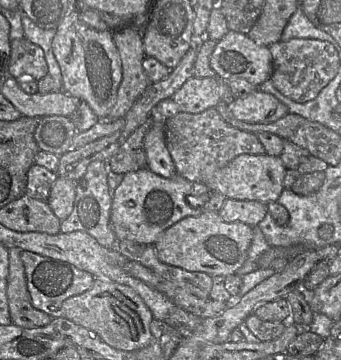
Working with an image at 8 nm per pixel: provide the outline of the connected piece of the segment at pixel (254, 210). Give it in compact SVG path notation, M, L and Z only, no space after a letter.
M226 198L218 214L224 222L243 222L254 227L268 212L267 203Z

